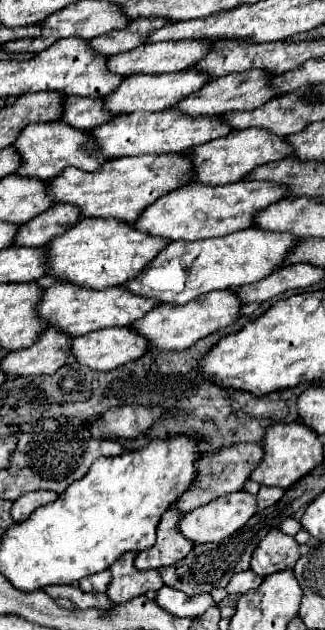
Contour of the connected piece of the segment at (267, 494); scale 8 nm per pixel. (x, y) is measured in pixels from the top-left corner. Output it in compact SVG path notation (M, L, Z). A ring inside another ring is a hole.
M261 486L259 494L257 494L257 508L263 510L271 504L275 504L279 498L283 496L283 490L281 488L271 488L271 486Z

